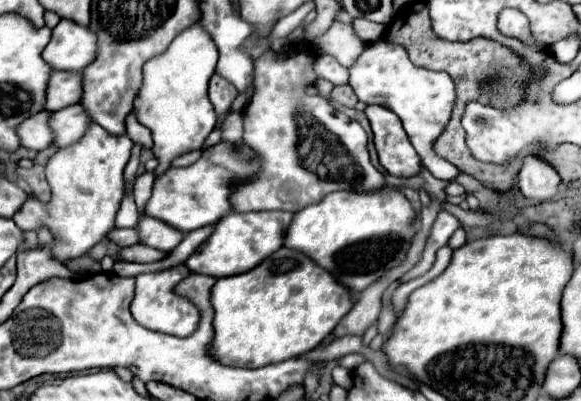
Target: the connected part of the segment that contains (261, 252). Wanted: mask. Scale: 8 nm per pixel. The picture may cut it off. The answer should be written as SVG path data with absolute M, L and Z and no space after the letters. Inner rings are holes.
M231 212L215 224L213 234L187 258L185 264L195 274L215 278L249 272L283 246L283 236L291 220L291 212Z

